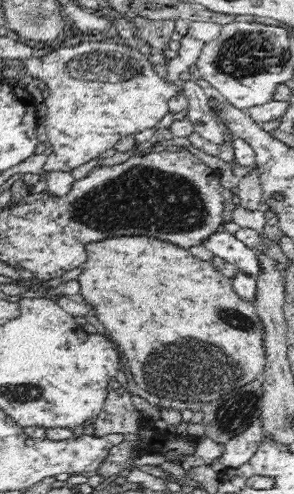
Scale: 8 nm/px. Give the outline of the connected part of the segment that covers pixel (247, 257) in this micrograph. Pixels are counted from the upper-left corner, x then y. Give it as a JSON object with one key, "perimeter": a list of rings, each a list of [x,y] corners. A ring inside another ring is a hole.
{"perimeter":[[[225,231],[213,232],[202,243],[213,255],[222,257],[225,261],[235,265],[241,272],[257,277],[260,265],[256,251],[249,249],[233,234]]]}

